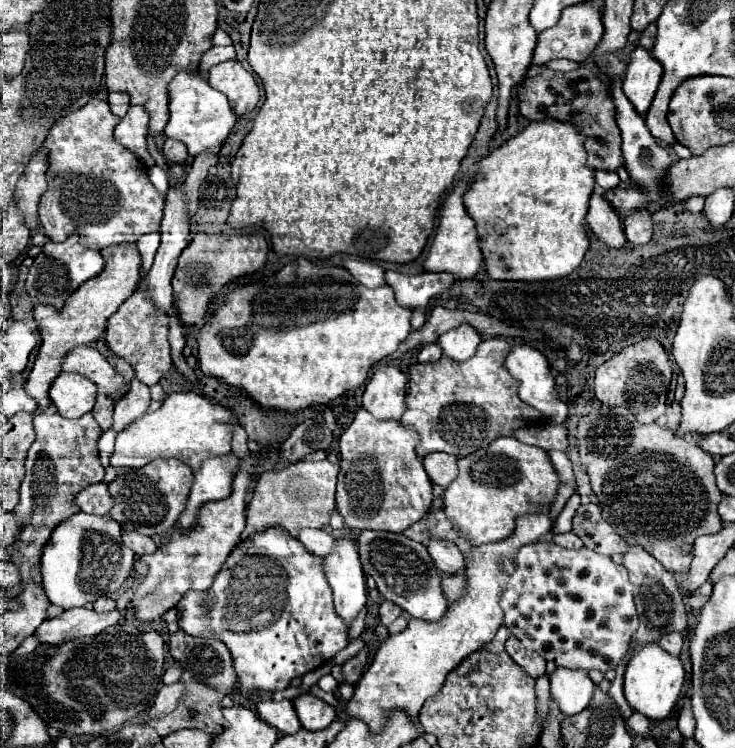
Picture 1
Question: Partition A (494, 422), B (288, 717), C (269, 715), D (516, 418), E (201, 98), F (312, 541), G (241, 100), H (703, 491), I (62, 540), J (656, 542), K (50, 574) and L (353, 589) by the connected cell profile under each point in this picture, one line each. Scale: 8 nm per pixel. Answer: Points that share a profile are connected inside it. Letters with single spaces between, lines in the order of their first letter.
A D
B C
E
F
G
H J
I K
L

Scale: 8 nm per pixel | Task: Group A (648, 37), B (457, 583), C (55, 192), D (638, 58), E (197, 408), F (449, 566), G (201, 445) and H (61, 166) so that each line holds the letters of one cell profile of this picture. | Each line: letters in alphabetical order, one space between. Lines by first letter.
A
B
C H
D
E G
F

